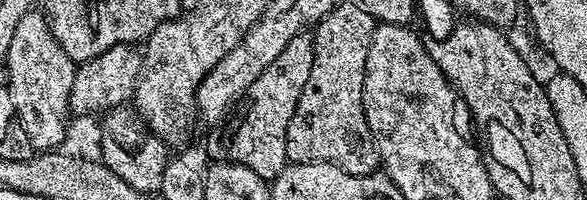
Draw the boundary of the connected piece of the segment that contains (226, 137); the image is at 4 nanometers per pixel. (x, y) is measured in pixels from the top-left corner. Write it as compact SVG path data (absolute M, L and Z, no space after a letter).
M303 33L292 37L292 41L288 41L288 46L284 48L284 53L280 53L280 57L276 57L276 61L272 61L272 65L268 65L268 69L264 69L264 73L260 73L256 81L252 81L246 94L225 120L221 128L222 136L219 139L205 140L204 146L209 158L224 163L239 163L252 169L252 173L260 178L273 181L288 165L288 121L292 121L292 113L296 113L304 81L308 81L308 73L312 73L313 56L313 34Z

